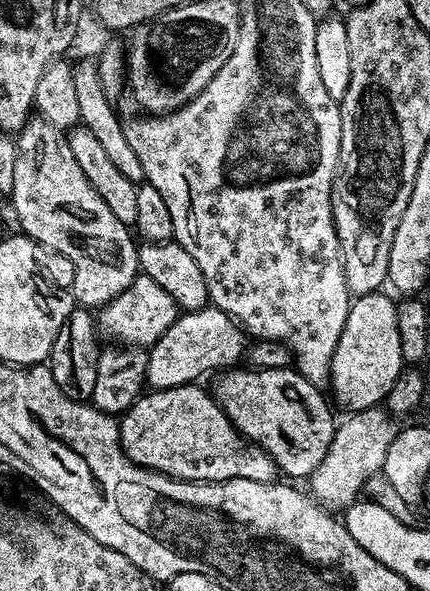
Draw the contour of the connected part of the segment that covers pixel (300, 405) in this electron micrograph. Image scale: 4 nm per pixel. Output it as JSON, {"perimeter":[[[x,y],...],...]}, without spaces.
{"perimeter":[[[228,368],[219,375],[214,389],[214,397],[221,409],[225,411],[232,425],[250,442],[256,443],[273,459],[277,471],[285,479],[311,479],[314,468],[322,464],[330,444],[334,440],[337,419],[332,419],[332,410],[324,399],[324,394],[317,383],[303,378],[295,368],[270,368],[269,370],[253,370],[251,368]]]}

